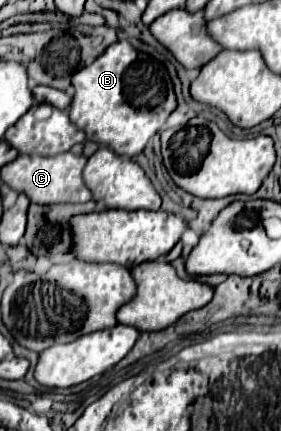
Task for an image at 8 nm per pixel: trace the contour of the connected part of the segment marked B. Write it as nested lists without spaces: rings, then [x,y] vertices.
[[[126,41],[110,45],[92,65],[74,73],[72,87],[76,91],[70,103],[70,121],[86,133],[88,141],[114,149],[124,159],[142,153],[148,139],[176,109],[172,81],[164,65],[138,53]]]

